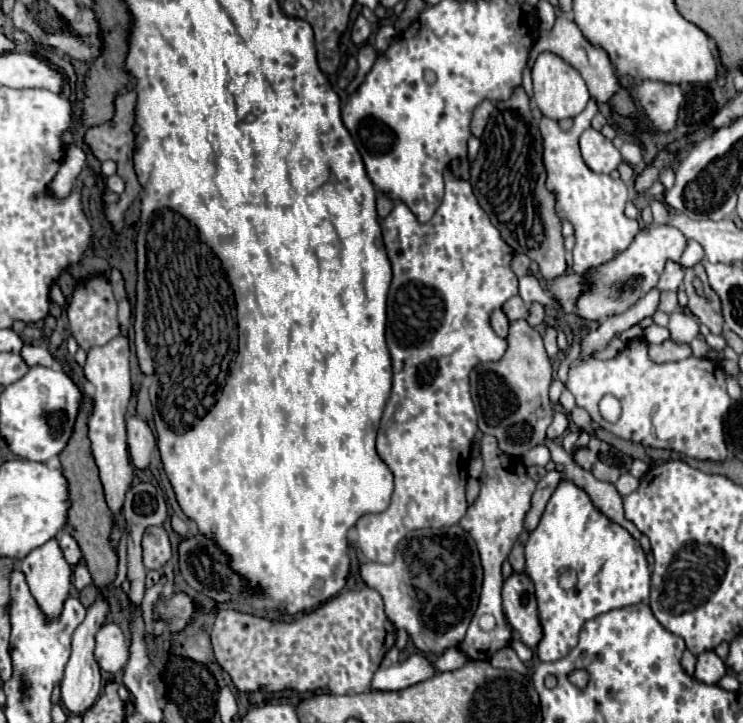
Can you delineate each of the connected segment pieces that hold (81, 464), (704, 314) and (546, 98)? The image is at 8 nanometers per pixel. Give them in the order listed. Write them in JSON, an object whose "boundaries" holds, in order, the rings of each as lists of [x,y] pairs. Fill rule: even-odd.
{"boundaries":[[[[83,397],[83,407],[79,407],[79,419],[75,419],[75,431],[67,443],[67,447],[59,453],[63,475],[67,475],[67,489],[71,491],[71,507],[67,511],[67,533],[71,533],[83,553],[83,559],[87,563],[87,569],[91,571],[93,583],[97,587],[109,585],[115,579],[117,573],[117,555],[113,547],[109,545],[109,533],[111,533],[111,511],[103,497],[103,487],[97,475],[97,465],[91,455],[91,445],[87,437],[87,417],[91,413],[91,401]]],[[[695,265],[691,269],[685,269],[685,291],[689,295],[689,309],[699,317],[699,321],[703,325],[707,325],[711,329],[711,333],[721,333],[723,329],[723,313],[721,313],[721,303],[719,303],[719,297],[715,295],[715,291],[711,289],[709,281],[707,281],[707,273],[703,269],[703,265]],[[699,277],[701,285],[703,285],[703,293],[711,297],[711,301],[707,301],[705,297],[697,295],[695,287],[693,287],[693,279]]],[[[549,51],[541,53],[533,63],[531,75],[533,75],[533,99],[541,109],[541,113],[549,119],[557,121],[565,117],[575,117],[579,115],[579,111],[583,111],[583,107],[591,99],[583,77],[555,53],[549,53]]]]}

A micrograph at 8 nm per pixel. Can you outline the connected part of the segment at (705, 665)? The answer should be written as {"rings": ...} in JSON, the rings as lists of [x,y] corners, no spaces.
{"rings":[[[707,651],[703,655],[697,655],[695,665],[695,679],[703,683],[717,683],[727,673],[723,659],[719,659],[713,651]]]}

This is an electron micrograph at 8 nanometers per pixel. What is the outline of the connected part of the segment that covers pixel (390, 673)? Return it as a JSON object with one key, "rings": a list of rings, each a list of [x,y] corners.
{"rings":[[[391,649],[385,655],[379,671],[375,671],[371,687],[379,691],[399,691],[419,681],[425,681],[435,673],[437,667],[423,653],[415,653],[409,655],[407,659],[399,659],[399,655]]]}

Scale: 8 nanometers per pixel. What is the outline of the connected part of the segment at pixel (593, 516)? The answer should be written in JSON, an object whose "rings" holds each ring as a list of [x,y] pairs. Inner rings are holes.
{"rings":[[[569,479],[559,481],[537,529],[529,533],[525,559],[525,571],[535,585],[539,619],[543,625],[543,639],[537,645],[541,661],[565,657],[577,645],[585,621],[617,607],[647,601],[649,595],[651,573],[641,545],[623,527],[597,511],[589,495]],[[561,569],[577,571],[579,577],[573,589],[563,589],[559,585]]]}

